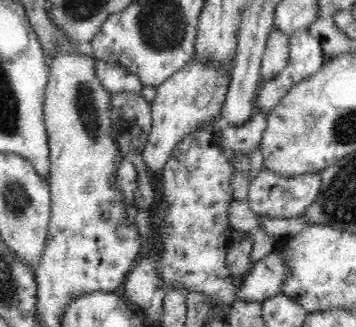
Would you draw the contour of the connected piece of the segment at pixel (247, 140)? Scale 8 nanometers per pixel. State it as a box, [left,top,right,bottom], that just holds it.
[220,111,267,160]

